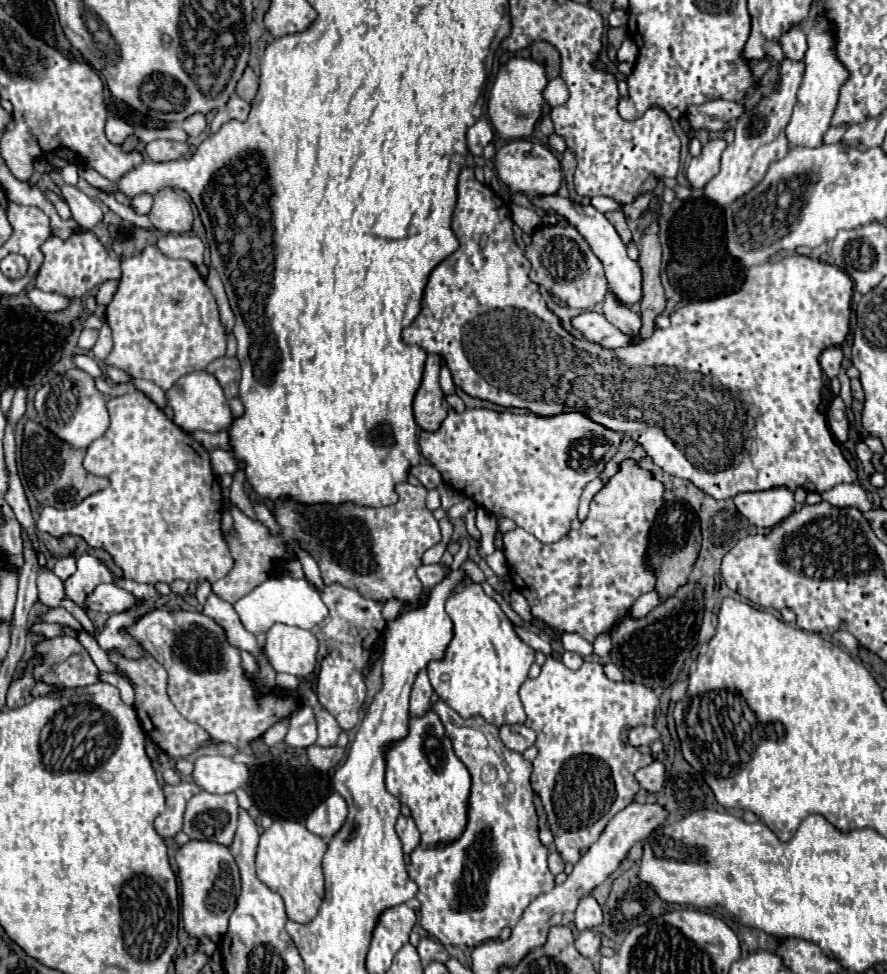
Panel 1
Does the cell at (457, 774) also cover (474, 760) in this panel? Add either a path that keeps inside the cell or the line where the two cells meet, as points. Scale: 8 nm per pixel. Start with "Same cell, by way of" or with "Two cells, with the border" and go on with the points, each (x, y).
Two cells, with the border (465, 828), (465, 824), (468, 822), (471, 775), (464, 763), (456, 757), (451, 739), (446, 735), (444, 724), (440, 718)

